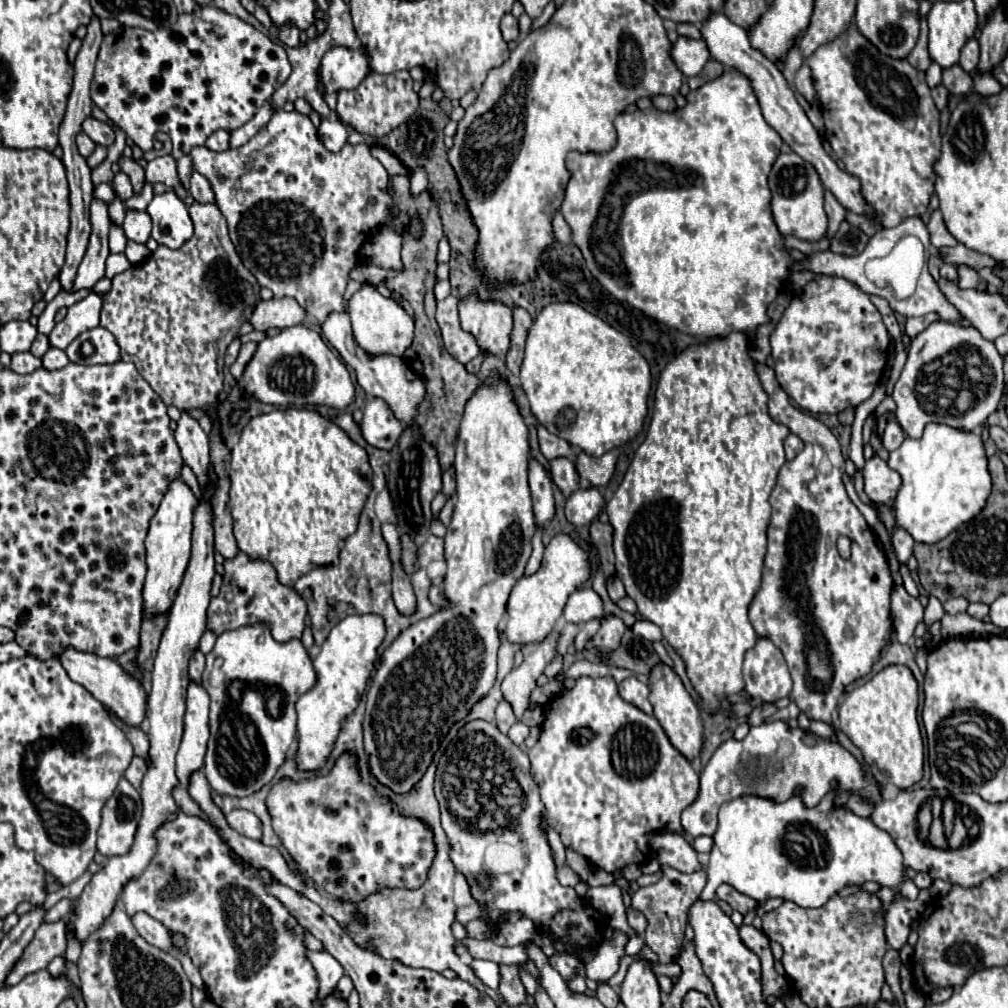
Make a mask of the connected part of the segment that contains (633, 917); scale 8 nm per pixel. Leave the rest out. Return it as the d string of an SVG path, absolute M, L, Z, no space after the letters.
M628 909L628 925L636 931L636 933L644 933L646 931L646 917L640 911Z

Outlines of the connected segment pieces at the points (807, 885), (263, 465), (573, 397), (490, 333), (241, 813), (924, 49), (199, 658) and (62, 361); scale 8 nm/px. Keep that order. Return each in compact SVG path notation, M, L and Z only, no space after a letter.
M834 791L828 793L816 809L806 809L798 795L784 803L774 803L770 799L752 795L726 801L718 813L720 825L714 833L714 849L706 869L708 883L700 893L700 901L712 901L716 887L722 883L730 883L740 893L756 899L758 903L770 897L782 897L786 901L794 901L800 907L822 907L842 887L862 885L866 881L896 889L904 879L904 865L902 853L896 849L892 837L882 829L876 829L870 819L858 817L844 807L832 811L834 797Z
M296 407L252 417L244 425L238 445L232 449L228 475L232 481L230 509L234 537L240 551L248 553L252 559L274 563L278 579L284 585L294 585L304 573L316 567L336 565L340 545L356 531L360 511L372 489L372 469L366 449L354 443L346 431L318 411Z
M552 303L538 313L528 329L520 385L540 425L566 439L572 447L578 447L592 457L600 457L606 451L634 439L642 431L652 379L648 361L632 347L624 333L610 327L580 305Z
M470 293L458 301L462 329L472 333L482 349L494 355L506 355L510 347L512 309L502 301L482 301Z
M234 809L226 815L226 821L228 825L244 835L244 837L250 837L250 839L260 839L262 837L262 825L260 825L260 819L252 813L252 811L244 811L244 809Z
M922 19L922 27L920 27L920 39L916 43L916 47L910 51L908 55L908 63L920 71L926 71L932 63L930 55L928 55L928 25L926 19Z
M200 649L194 651L194 655L190 657L190 679L192 681L200 681L202 671L204 671L204 653Z
M50 347L48 353L42 357L42 363L44 363L46 369L52 371L52 369L62 369L62 367L66 367L66 365L70 363L70 359L68 359L66 351L56 349L56 347Z

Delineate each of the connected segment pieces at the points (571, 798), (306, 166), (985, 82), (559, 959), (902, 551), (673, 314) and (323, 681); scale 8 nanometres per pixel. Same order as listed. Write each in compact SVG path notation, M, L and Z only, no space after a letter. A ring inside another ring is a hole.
M578 677L576 685L572 689L566 689L562 695L556 695L548 701L546 705L546 719L542 723L542 733L538 743L528 751L530 763L532 763L532 779L540 789L540 801L544 803L544 815L540 819L540 829L542 831L550 831L556 829L560 833L560 839L564 843L564 847L572 847L574 851L578 851L580 855L586 857L586 861L590 863L590 867L594 869L602 869L606 873L614 873L618 869L624 869L626 865L644 865L650 859L650 839L656 833L678 833L686 839L690 839L682 825L680 825L680 813L694 803L694 799L698 797L698 773L694 771L694 765L670 743L668 735L664 733L662 725L658 723L658 719L654 715L646 715L644 711L640 711L638 707L622 701L622 697L618 695L618 687L616 681L612 677Z
M278 109L274 113L274 117L270 119L270 123L264 129L260 129L248 143L244 143L244 145L240 145L236 149L220 151L220 153L210 151L208 147L202 145L202 147L192 149L190 157L194 161L194 169L210 181L210 185L212 185L212 189L216 193L216 205L222 211L222 215L226 217L226 221L228 221L230 239L232 239L238 255L242 257L246 269L250 269L250 273L258 279L260 285L268 287L274 293L274 297L294 297L308 311L308 315L316 317L320 323L324 323L328 313L344 311L342 301L344 301L344 289L346 289L346 283L348 283L348 273L350 273L352 267L358 265L358 259L362 259L360 253L358 253L358 247L368 239L368 233L372 233L378 227L378 223L388 221L388 207L394 205L392 195L388 191L390 177L388 177L386 169L382 167L382 163L376 157L372 157L370 147L366 143L360 143L360 145L346 143L344 149L340 149L340 153L332 153L320 143L318 135L316 135L316 127L308 119L308 115L302 115L298 111L286 113L284 109Z
M972 71L972 79L974 79L974 91L980 95L994 95L1002 89L1002 85L990 73Z
M554 955L554 957L550 959L550 963L552 963L552 967L558 969L558 973L568 981L568 979L574 975L574 969L576 969L576 965L578 965L578 959L576 959L574 955Z
M894 525L892 543L894 543L896 557L898 557L898 561L900 561L900 567L906 569L906 563L908 563L908 559L910 559L910 555L912 555L912 549L914 549L914 539L912 539L912 535L910 535L906 529Z
M724 69L724 73L702 87L690 91L686 95L686 107L678 107L674 111L660 111L656 107L650 109L636 109L634 113L622 113L616 117L616 131L618 131L618 143L608 153L580 153L572 151L568 153L566 165L570 171L570 181L566 185L566 195L560 207L560 213L568 221L572 229L572 243L582 251L586 265L590 273L598 279L598 283L618 301L626 301L630 307L640 309L644 315L674 327L678 331L684 331L698 339L716 339L726 337L734 331L744 331L752 339L752 333L756 327L770 321L768 317L768 305L776 299L782 283L790 277L790 267L794 265L794 259L790 257L788 247L784 245L784 235L778 231L772 211L770 211L770 187L768 187L768 173L780 155L782 139L780 135L764 121L760 103L754 95L754 89L738 69ZM702 93L702 99L696 99L694 95Z
M374 613L348 615L332 627L328 639L322 643L320 653L314 659L314 669L318 675L316 685L310 691L306 691L296 703L300 733L296 761L300 769L316 771L324 765L328 753L332 751L336 735L342 729L344 719L360 703L360 697L368 685L370 673L378 657L378 647L382 645L384 637L386 637L384 619Z

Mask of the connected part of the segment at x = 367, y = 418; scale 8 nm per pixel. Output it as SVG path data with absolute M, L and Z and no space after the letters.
M370 397L364 405L364 419L360 423L360 429L370 445L390 451L398 441L404 425L394 417L384 399Z

